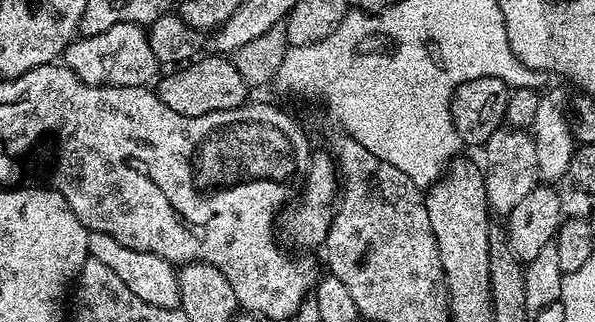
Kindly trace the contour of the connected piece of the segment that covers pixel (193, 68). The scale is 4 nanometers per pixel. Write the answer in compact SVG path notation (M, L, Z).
M207 54L198 58L188 66L166 78L156 85L155 91L158 98L175 114L184 116L202 116L219 110L231 110L246 103L248 92L251 92L250 85L246 84L243 74L235 70L232 59L221 54Z

